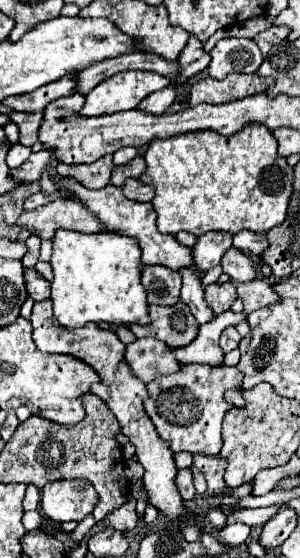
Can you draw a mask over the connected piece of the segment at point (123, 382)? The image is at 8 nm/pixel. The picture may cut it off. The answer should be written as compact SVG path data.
M44 300L44 302L36 302L34 304L34 310L32 310L32 326L34 326L34 332L32 332L32 338L38 346L40 352L46 352L46 354L68 354L68 356L74 356L78 360L84 360L88 366L92 366L102 382L94 384L92 386L92 394L96 394L98 398L102 398L108 408L116 414L120 426L122 426L122 434L136 446L136 456L138 456L138 462L144 466L144 488L146 488L146 496L148 496L148 502L158 510L162 512L168 520L172 522L182 522L178 526L180 534L184 534L184 538L188 542L198 542L204 528L202 528L202 520L194 514L190 514L184 506L184 500L182 496L178 494L176 490L176 484L174 484L174 478L178 474L178 468L174 464L174 452L168 450L168 442L164 442L158 434L156 434L156 428L152 426L152 420L148 418L146 410L144 410L144 398L148 398L148 390L146 390L146 384L140 382L130 366L124 362L124 350L126 346L118 340L118 336L110 330L100 330L96 324L88 324L88 326L82 326L78 330L68 330L64 326L60 326L52 314L52 302L50 300Z

